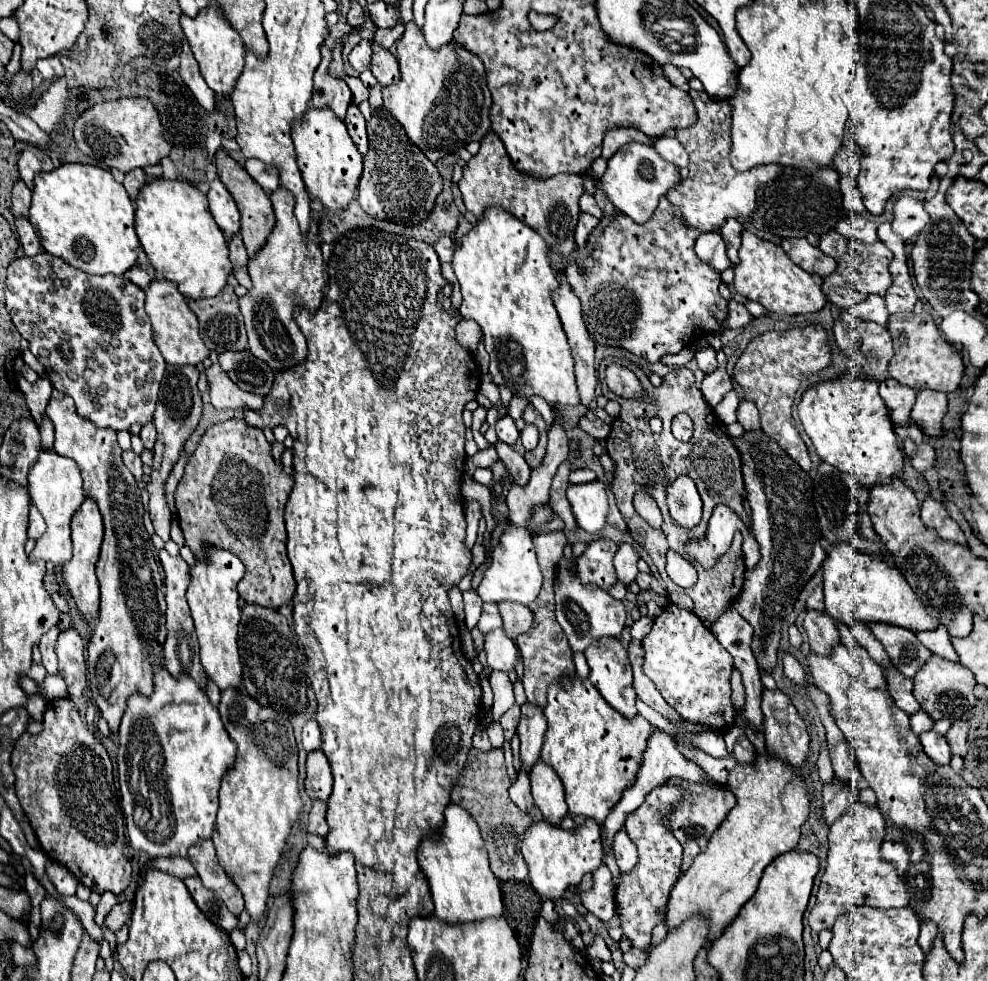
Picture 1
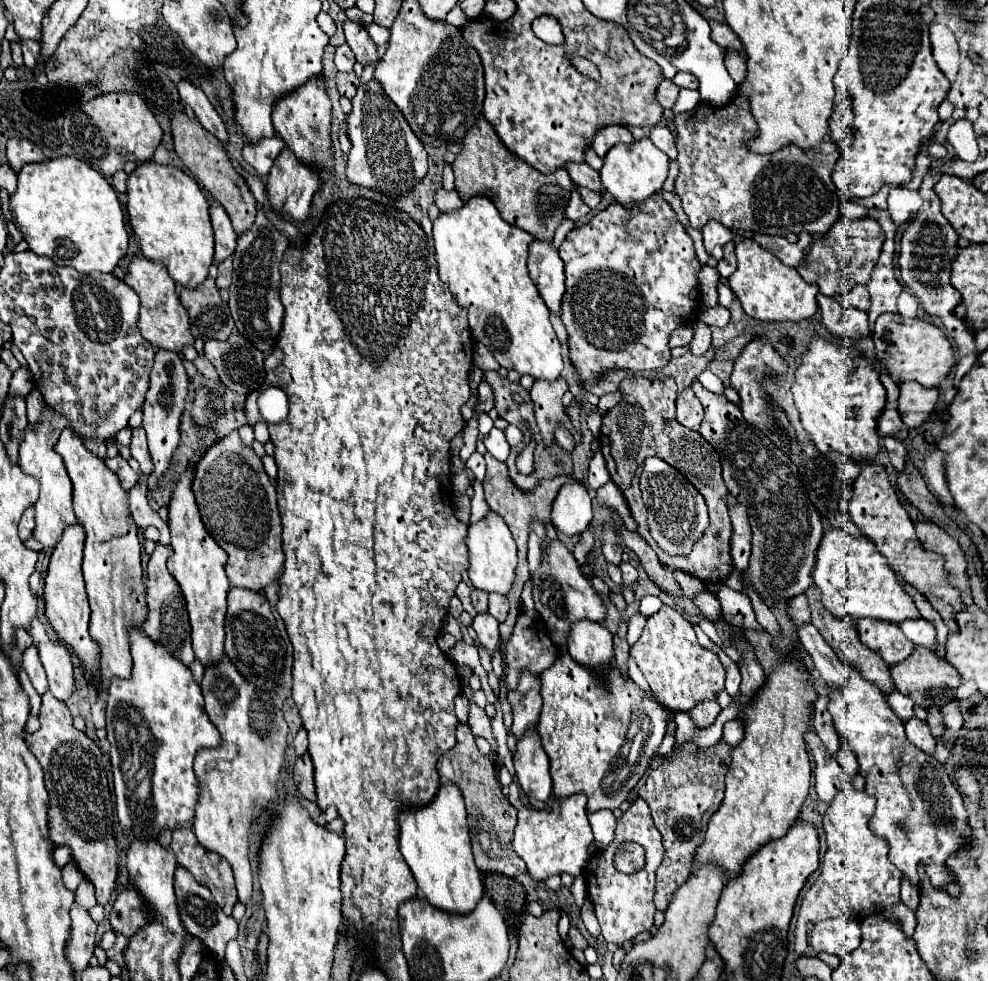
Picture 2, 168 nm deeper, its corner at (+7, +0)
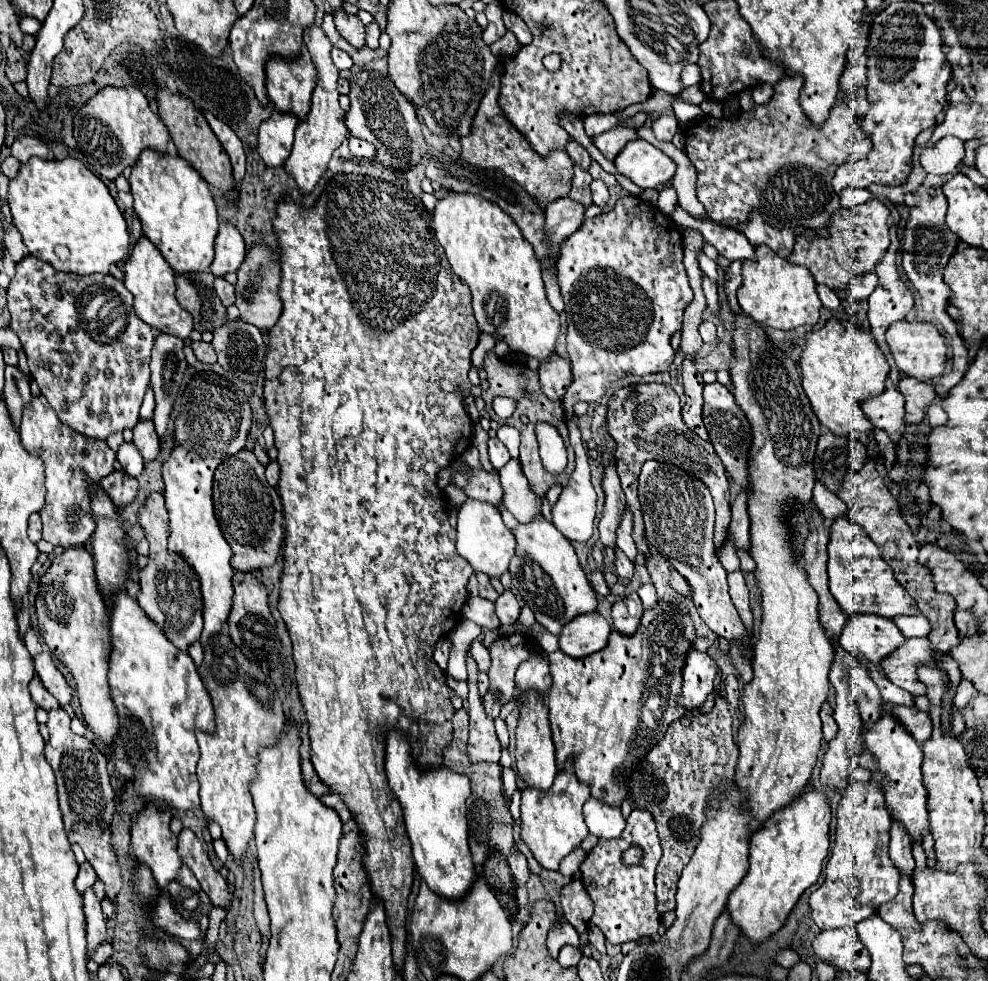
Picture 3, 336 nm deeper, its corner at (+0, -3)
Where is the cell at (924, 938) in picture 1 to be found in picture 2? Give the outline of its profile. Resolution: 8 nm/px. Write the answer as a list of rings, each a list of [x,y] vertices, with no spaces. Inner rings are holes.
[[[902,877],[902,903],[910,907],[910,911],[916,911],[920,903],[920,891],[914,885],[910,885],[906,877]]]

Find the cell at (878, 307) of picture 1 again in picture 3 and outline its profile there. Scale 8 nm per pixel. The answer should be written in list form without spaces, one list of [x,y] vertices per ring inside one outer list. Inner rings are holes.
[[[867,272],[867,274],[857,274],[853,276],[851,284],[849,284],[849,292],[855,298],[867,298],[877,286],[877,276],[875,272]]]

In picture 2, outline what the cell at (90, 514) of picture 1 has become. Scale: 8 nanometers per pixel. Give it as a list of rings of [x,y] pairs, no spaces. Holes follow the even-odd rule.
[[[70,525],[66,527],[62,539],[58,541],[46,575],[46,587],[44,587],[44,599],[46,599],[46,617],[52,623],[52,627],[58,633],[58,639],[66,643],[66,647],[72,649],[74,655],[82,661],[86,669],[86,681],[92,683],[92,679],[98,677],[98,653],[100,647],[96,641],[88,635],[88,619],[90,619],[90,607],[88,607],[88,595],[82,575],[82,543],[86,541],[86,531],[82,531],[82,525]]]

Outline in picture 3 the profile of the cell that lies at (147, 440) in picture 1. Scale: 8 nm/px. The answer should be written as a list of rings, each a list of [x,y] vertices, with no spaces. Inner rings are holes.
[[[139,420],[133,428],[133,444],[141,452],[145,462],[151,462],[159,454],[159,438],[153,430],[153,420]]]

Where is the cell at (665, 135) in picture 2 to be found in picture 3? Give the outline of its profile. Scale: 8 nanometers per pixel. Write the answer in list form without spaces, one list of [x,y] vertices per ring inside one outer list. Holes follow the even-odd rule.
[[[659,114],[653,122],[651,122],[651,130],[659,140],[669,142],[673,138],[673,134],[677,132],[679,122],[677,118],[673,118],[673,114]]]

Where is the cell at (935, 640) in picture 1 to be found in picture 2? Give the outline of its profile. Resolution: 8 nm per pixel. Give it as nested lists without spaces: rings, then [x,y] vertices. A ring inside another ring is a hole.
[[[916,619],[916,621],[904,621],[900,625],[902,633],[914,643],[914,645],[922,645],[928,649],[936,649],[936,629],[930,621],[926,619]]]

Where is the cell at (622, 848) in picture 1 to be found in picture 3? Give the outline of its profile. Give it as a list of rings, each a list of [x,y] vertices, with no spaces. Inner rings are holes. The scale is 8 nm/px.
[[[589,798],[585,802],[583,816],[589,832],[597,838],[617,838],[625,828],[625,818],[621,816],[621,810],[597,798]]]

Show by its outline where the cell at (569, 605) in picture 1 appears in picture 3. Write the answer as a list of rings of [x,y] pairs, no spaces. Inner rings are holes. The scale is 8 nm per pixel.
[[[543,516],[533,518],[533,522],[517,524],[513,530],[517,540],[517,554],[509,564],[511,584],[517,594],[529,602],[537,622],[551,634],[559,636],[561,628],[583,612],[593,612],[597,608],[597,598],[587,582],[585,572],[577,562],[577,554],[571,542]]]

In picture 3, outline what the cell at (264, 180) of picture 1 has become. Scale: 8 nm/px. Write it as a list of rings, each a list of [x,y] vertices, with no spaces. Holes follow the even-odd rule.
[[[277,110],[261,124],[257,150],[267,166],[281,166],[289,158],[293,134],[299,124],[293,114],[277,114]]]

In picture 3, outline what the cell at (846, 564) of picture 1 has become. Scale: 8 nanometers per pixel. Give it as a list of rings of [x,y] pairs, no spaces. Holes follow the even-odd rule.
[[[841,516],[831,524],[831,540],[829,540],[829,590],[835,596],[835,600],[841,604],[841,608],[845,610],[847,616],[853,614],[879,614],[885,618],[893,618],[897,614],[919,614],[917,604],[913,602],[913,598],[909,596],[909,592],[905,588],[901,588],[901,584],[897,584],[897,580],[893,578],[893,570],[891,566],[881,558],[881,552],[877,550],[877,544],[873,544],[873,540],[865,534],[865,530],[861,530],[849,516]]]

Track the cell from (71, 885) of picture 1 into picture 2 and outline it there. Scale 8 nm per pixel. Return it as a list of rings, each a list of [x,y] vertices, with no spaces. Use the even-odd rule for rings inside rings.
[[[70,861],[66,867],[62,867],[62,881],[64,881],[66,889],[76,891],[78,883],[82,881],[82,873],[76,869],[76,863],[74,861]]]

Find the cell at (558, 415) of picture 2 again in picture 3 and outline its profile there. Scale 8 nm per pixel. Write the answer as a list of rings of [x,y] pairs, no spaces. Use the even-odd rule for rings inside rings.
[[[557,352],[549,362],[539,364],[539,378],[541,378],[541,390],[547,398],[563,398],[571,384],[571,368],[569,362],[559,356]]]

